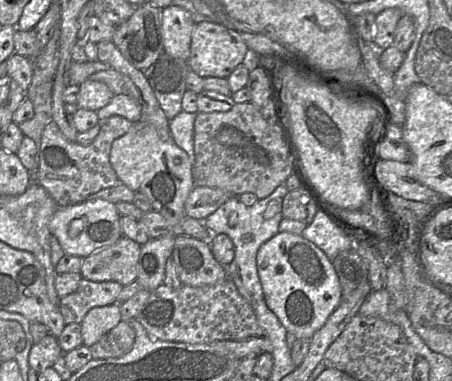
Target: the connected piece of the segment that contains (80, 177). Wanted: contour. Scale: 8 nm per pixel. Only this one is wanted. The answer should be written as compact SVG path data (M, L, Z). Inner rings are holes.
M113 115L99 121L99 126L98 135L87 146L67 140L53 120L44 128L34 182L44 187L58 206L81 203L94 193L121 183L111 166L109 156L114 140L125 135L133 126L133 122L122 116Z

